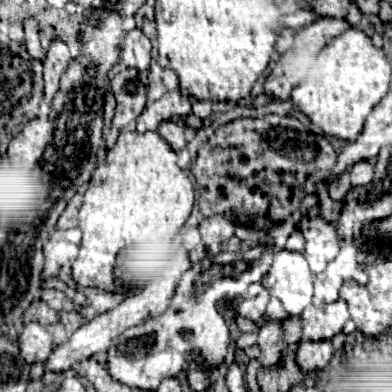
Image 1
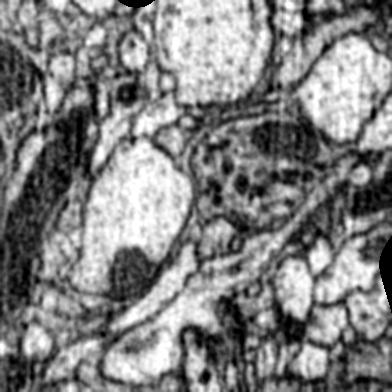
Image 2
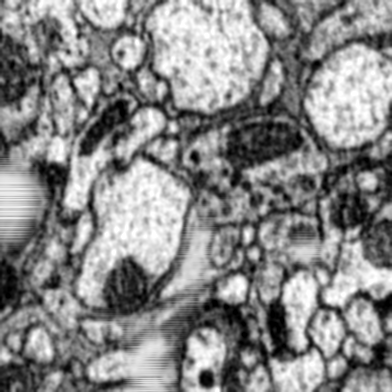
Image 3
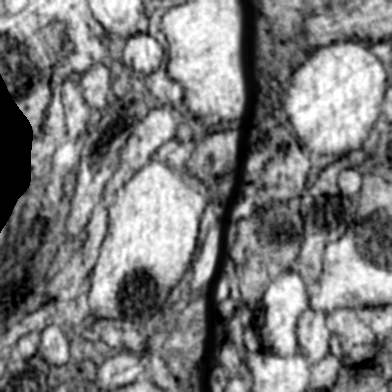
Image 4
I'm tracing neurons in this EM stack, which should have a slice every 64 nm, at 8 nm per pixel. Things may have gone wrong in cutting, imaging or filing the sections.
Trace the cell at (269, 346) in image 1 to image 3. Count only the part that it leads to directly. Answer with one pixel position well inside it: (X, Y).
(259, 385)

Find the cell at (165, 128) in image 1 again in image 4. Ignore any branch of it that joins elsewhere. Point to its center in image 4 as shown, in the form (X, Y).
(174, 155)

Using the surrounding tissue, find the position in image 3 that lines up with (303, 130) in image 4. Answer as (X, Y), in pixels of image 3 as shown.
(322, 131)

